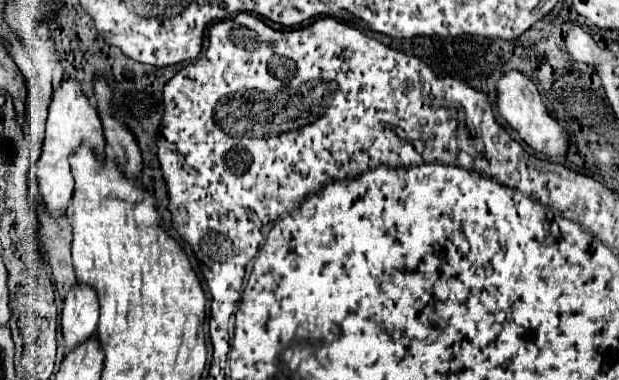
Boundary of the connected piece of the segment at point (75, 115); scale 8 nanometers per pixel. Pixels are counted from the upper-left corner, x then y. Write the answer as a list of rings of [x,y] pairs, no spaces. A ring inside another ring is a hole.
[[[63,77],[59,87],[53,89],[51,93],[51,103],[49,103],[49,117],[47,117],[47,131],[45,131],[45,141],[43,141],[43,153],[41,159],[37,161],[37,183],[39,183],[39,193],[45,199],[45,205],[53,217],[59,217],[63,211],[67,211],[71,193],[73,193],[73,177],[69,169],[69,153],[81,145],[83,141],[89,141],[95,145],[97,153],[103,153],[103,127],[97,109],[89,103],[89,99],[83,95],[81,85],[73,77]]]

